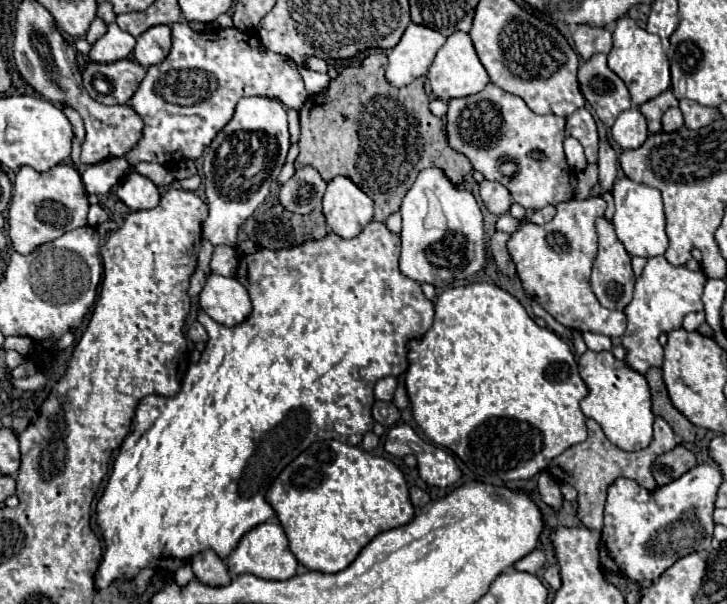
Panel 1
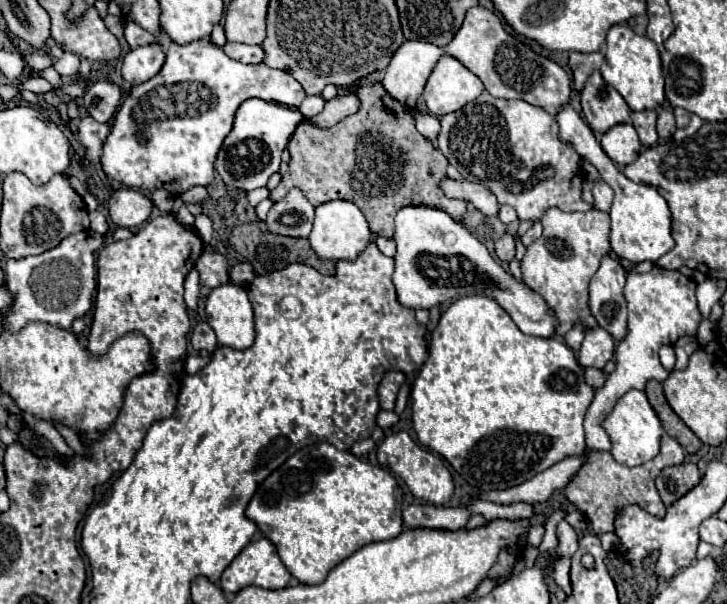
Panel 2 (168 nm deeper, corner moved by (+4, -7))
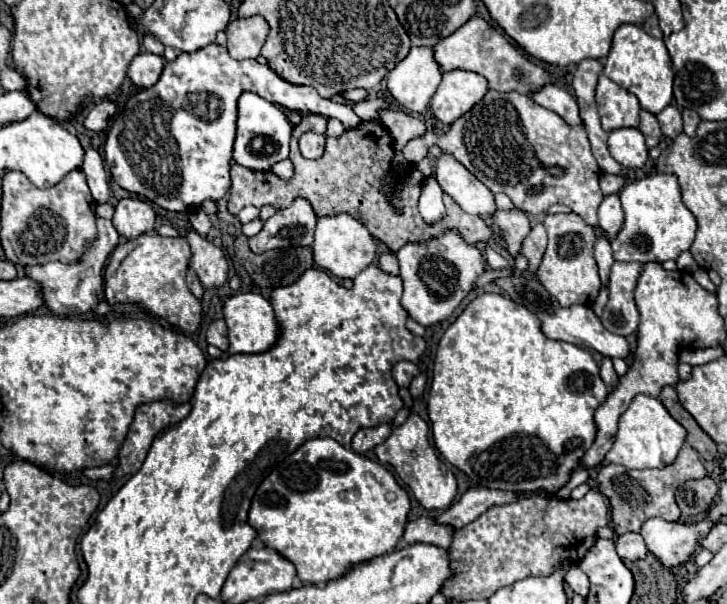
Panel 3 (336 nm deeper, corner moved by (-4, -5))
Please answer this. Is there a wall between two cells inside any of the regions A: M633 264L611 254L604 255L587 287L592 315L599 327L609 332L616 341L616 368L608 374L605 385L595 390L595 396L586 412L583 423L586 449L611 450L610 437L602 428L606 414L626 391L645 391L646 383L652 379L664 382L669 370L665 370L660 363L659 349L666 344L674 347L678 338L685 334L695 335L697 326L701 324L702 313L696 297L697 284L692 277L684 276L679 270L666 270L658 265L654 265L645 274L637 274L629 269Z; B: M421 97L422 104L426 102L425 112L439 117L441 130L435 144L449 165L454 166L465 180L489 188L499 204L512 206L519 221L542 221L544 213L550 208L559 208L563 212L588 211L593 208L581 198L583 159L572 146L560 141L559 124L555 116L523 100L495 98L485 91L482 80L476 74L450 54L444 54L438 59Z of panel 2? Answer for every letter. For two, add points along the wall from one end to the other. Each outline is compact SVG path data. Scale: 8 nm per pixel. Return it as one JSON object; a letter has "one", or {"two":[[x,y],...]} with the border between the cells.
{"A":{"two":[[620,260],[620,263],[627,269],[622,293],[626,303],[626,333],[616,342]]},"B":{"two":[[484,91],[474,100],[456,111],[449,111],[439,117]]}}

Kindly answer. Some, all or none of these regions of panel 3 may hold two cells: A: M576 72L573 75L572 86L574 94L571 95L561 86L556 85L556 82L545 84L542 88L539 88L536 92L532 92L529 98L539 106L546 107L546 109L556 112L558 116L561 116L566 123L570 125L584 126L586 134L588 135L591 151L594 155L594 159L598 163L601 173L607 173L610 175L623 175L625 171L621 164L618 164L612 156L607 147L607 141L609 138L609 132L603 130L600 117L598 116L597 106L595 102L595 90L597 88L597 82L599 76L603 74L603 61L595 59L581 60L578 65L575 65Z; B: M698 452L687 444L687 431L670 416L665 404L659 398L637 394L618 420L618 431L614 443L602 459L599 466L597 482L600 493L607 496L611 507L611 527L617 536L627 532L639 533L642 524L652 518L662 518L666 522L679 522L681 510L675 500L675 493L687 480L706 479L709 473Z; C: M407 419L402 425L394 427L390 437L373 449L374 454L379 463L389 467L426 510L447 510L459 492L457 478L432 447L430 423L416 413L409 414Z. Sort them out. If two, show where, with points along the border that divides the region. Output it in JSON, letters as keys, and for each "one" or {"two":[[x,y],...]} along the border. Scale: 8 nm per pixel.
{"A":{"two":[[574,94],[578,110],[581,125]]},"B":{"two":[[686,442],[677,453],[676,458],[663,467],[637,469],[616,463],[601,465]]},"C":"one"}

